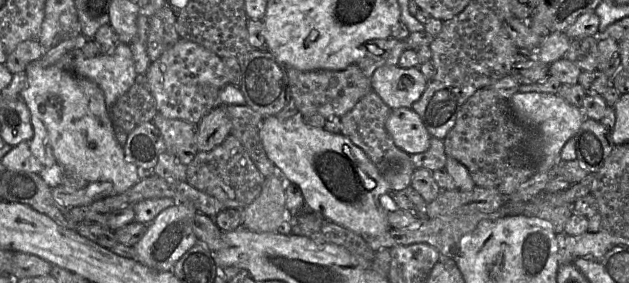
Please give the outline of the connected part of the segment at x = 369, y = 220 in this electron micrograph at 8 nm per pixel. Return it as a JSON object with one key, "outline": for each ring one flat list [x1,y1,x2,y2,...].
{"outline":[[299,111,285,120,280,120,275,115,263,117,259,135,264,150,276,166,277,172,286,182,298,186,301,190,307,210,364,238,375,238,391,229,387,210,381,205,380,198,392,189,364,151,345,135,305,124]]}

